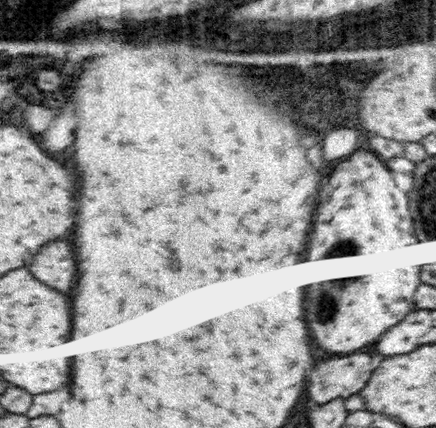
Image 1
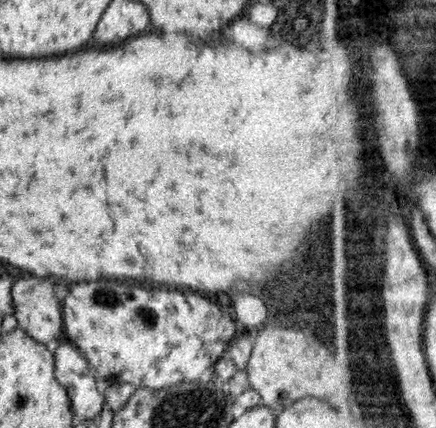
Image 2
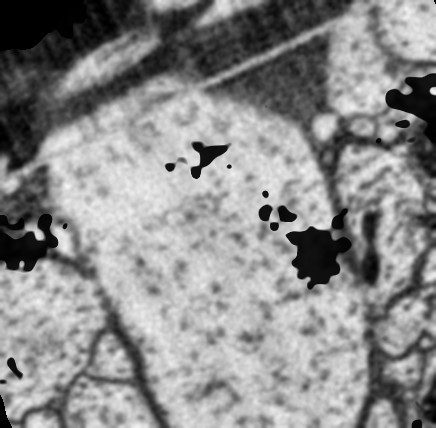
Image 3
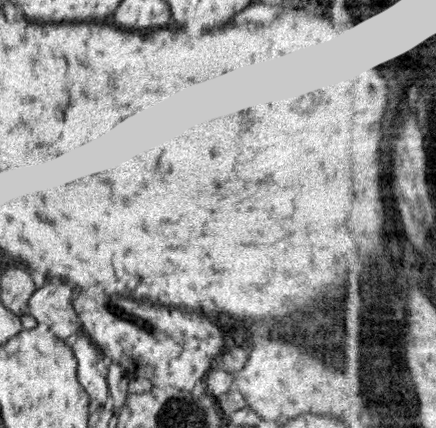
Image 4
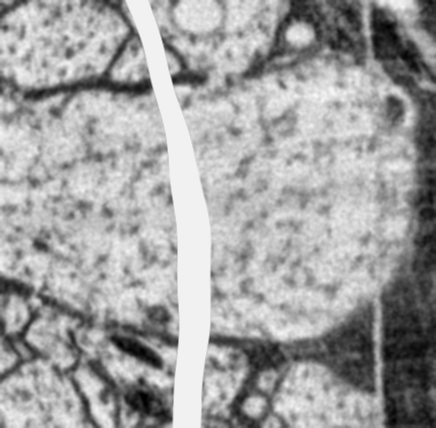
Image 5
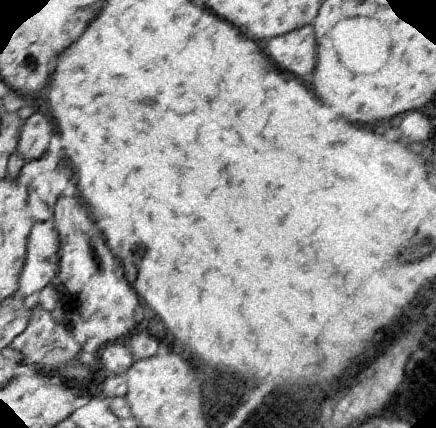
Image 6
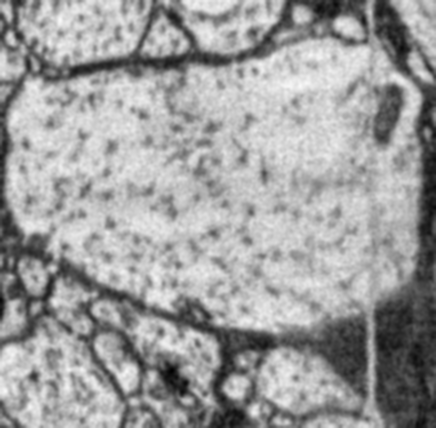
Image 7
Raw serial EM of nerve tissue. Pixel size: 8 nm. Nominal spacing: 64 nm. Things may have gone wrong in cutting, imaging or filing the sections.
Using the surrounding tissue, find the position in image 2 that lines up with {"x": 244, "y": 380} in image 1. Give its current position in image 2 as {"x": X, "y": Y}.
{"x": 32, "y": 223}

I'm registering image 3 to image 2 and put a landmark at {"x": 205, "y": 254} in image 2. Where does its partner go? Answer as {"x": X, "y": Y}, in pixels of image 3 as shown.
{"x": 292, "y": 192}

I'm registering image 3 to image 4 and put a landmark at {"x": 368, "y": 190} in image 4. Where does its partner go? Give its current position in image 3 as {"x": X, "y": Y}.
{"x": 147, "y": 87}

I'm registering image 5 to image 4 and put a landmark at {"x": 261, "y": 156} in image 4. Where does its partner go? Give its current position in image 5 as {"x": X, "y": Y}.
{"x": 285, "y": 167}

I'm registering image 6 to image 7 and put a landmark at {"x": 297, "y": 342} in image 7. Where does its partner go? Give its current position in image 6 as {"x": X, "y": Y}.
{"x": 190, "y": 362}

